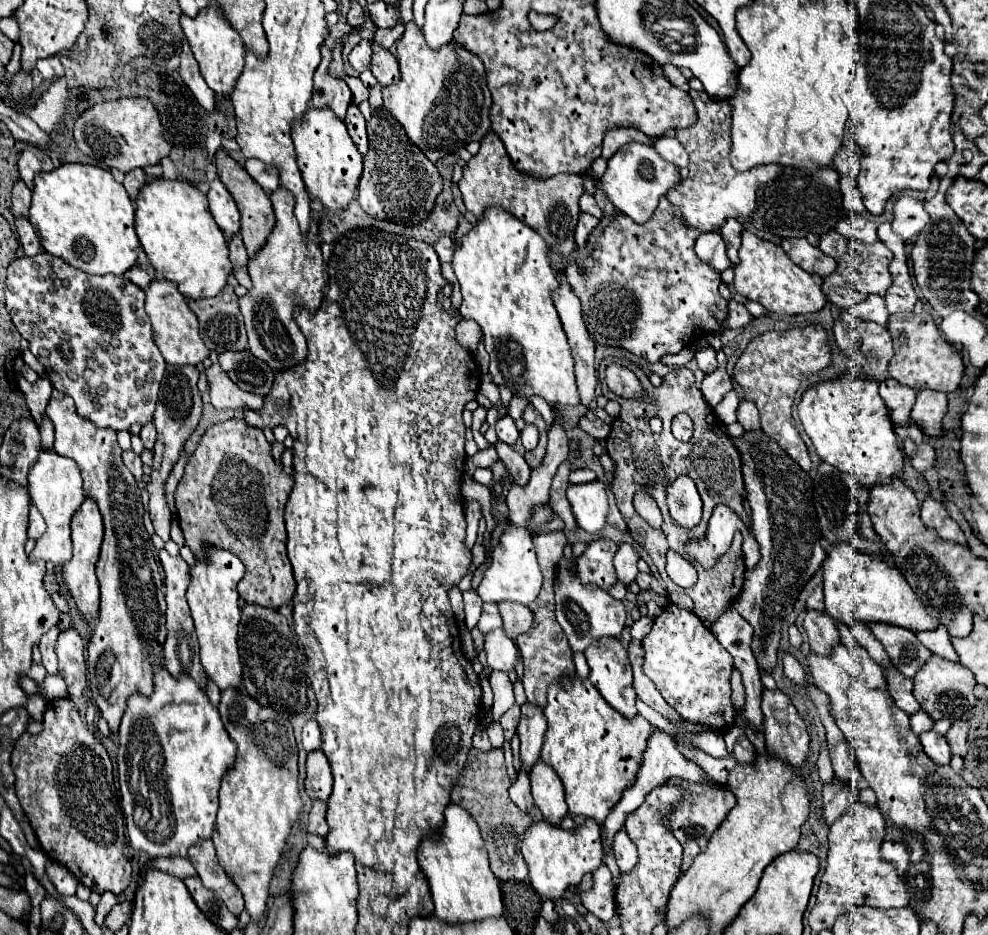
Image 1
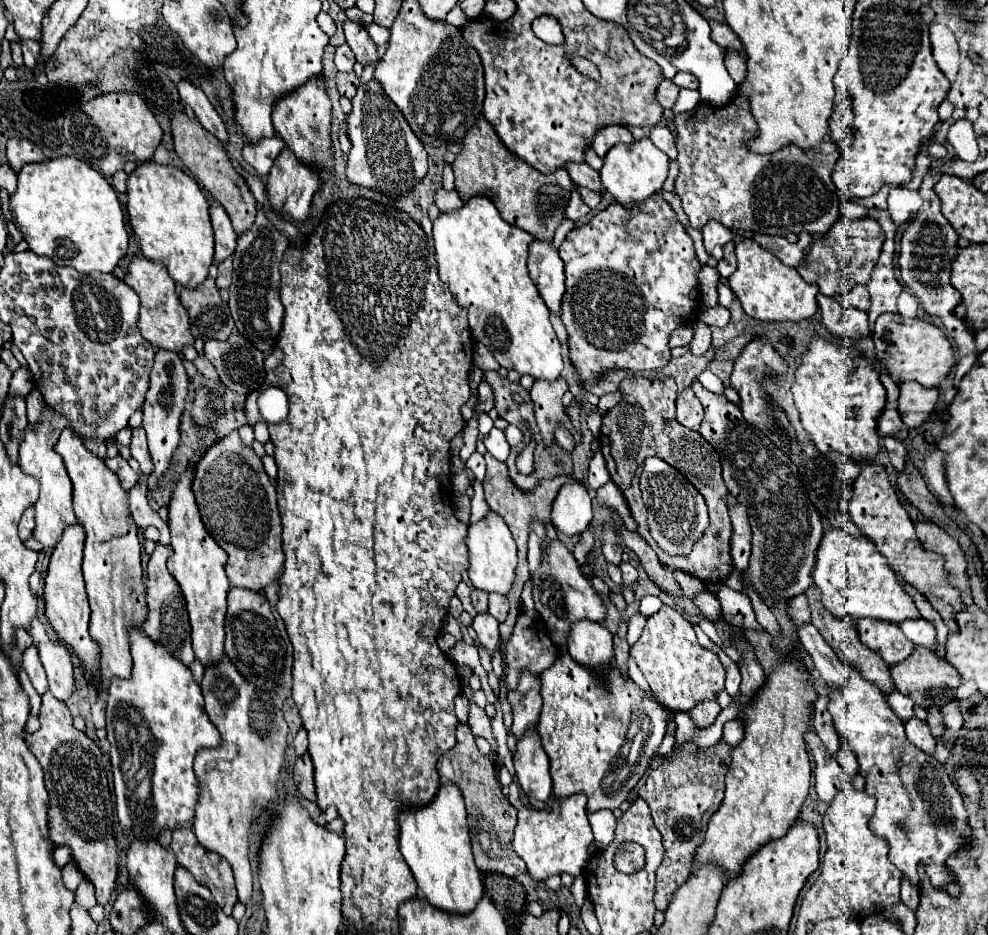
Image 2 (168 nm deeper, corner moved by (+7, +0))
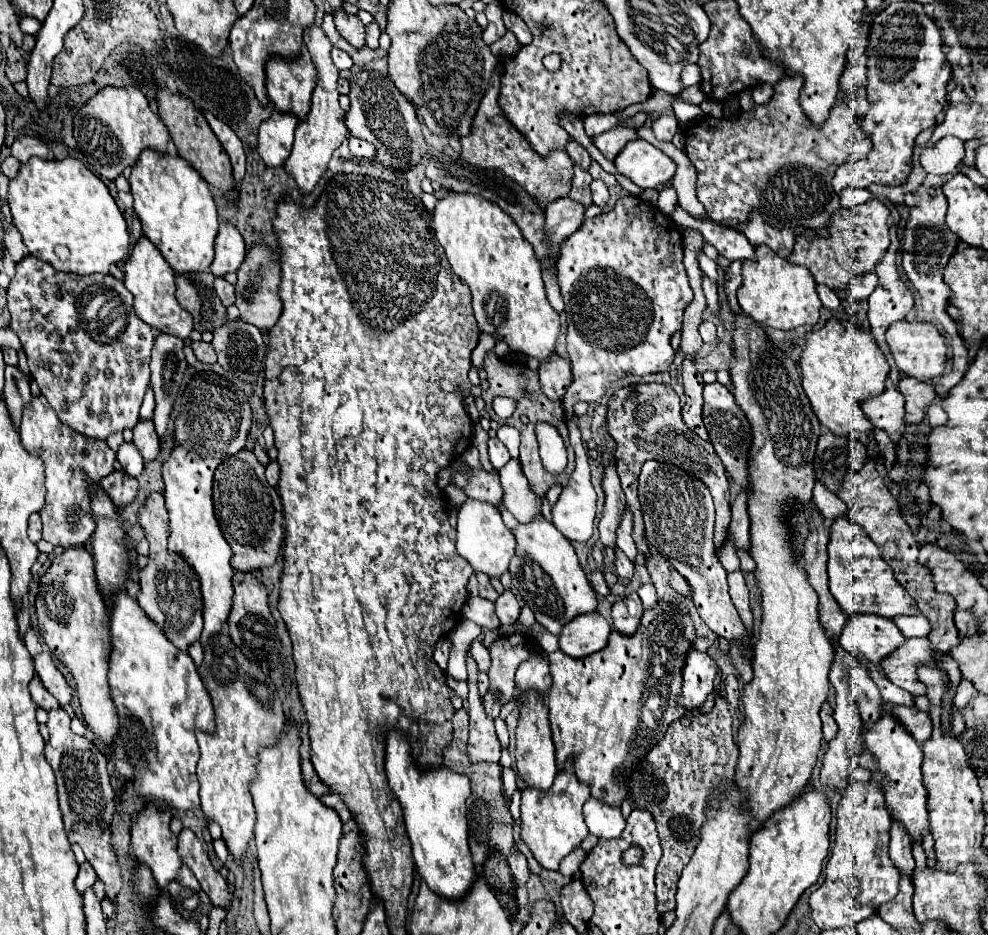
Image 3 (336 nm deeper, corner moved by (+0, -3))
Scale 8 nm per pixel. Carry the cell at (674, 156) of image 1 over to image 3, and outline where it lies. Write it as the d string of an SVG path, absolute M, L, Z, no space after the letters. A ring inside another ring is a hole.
M659 114L653 122L651 122L651 130L659 140L669 142L673 138L673 134L677 132L679 122L677 118L673 118L673 114Z

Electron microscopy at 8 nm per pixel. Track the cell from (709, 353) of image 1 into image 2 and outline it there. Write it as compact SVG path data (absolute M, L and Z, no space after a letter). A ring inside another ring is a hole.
M696 321L694 323L694 339L690 343L690 353L696 355L696 357L702 357L708 351L710 341L712 341L710 327L706 323L702 323L702 321Z

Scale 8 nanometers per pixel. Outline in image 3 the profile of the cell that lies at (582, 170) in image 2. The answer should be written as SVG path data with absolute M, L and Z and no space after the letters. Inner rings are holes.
M571 138L571 142L567 142L565 150L567 150L567 154L571 156L571 160L573 160L575 164L579 164L579 166L581 166L581 168L585 168L585 170L589 170L591 156L587 154L587 150L585 150L581 144L577 144L577 142Z

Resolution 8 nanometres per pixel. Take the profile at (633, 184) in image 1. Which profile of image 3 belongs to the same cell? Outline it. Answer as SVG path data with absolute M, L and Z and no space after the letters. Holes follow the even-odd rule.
M645 140L629 142L615 158L615 166L643 190L657 188L675 174L675 162Z

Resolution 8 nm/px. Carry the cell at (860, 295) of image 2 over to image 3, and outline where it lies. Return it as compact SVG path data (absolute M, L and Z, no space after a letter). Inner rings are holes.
M867 272L867 274L857 274L853 276L851 284L849 284L849 292L855 298L867 298L877 286L877 276L875 272Z

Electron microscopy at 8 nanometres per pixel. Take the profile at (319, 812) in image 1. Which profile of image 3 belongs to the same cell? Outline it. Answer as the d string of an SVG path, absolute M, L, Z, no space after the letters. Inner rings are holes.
M335 792L321 796L321 802L323 802L325 806L329 806L329 808L337 810L337 814L343 814L343 816L347 816L347 814L349 814L349 812L347 812L347 806L345 806L345 804L343 804L343 800L339 798L339 794L335 794Z

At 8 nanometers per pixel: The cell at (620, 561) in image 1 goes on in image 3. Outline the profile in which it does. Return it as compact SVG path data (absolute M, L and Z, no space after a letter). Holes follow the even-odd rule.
M615 460L609 466L605 466L603 492L605 492L605 508L603 508L603 516L601 516L597 528L601 534L601 542L605 546L615 548L615 530L617 530L617 526L623 518L623 510L625 510L625 494L619 486Z

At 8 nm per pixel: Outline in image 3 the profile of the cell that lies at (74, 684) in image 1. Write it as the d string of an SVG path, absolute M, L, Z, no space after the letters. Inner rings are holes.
M41 652L41 654L35 654L33 656L33 666L35 666L35 672L37 676L41 678L41 684L57 698L57 702L61 706L69 704L71 702L71 686L65 682L63 674L59 672L59 668L55 666L53 662L53 656L49 652Z

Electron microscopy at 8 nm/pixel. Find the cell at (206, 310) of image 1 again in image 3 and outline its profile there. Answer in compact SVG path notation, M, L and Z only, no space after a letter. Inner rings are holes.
M211 272L175 274L177 300L193 316L193 326L199 332L215 330L225 324L225 306L213 290Z

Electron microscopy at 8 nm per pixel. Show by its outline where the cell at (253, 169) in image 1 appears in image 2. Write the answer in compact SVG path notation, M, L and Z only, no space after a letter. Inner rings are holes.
M276 135L272 139L262 139L256 145L244 145L242 155L244 155L244 161L260 177L266 177L270 173L270 167L274 165L274 159L280 155L282 149L284 149L284 141Z

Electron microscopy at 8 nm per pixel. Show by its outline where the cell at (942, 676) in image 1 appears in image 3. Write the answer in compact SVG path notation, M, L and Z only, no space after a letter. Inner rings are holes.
M909 638L897 648L889 658L881 660L885 676L899 688L911 692L913 696L925 694L925 684L917 678L917 666L931 662L931 648L927 638Z

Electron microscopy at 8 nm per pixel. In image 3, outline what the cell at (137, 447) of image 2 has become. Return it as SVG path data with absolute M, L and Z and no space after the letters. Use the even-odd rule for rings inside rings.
M139 420L133 428L133 444L141 452L145 462L151 462L159 454L159 438L153 430L153 420Z

